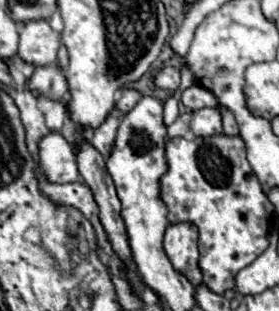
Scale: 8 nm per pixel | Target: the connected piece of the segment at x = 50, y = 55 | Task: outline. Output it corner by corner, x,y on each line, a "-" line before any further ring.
47,19
27,21
19,37
19,55
23,61
33,65
53,63
57,59
57,49
61,47
61,35
53,31

